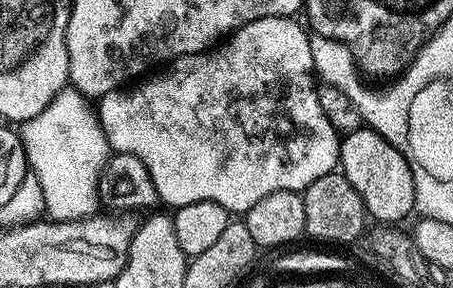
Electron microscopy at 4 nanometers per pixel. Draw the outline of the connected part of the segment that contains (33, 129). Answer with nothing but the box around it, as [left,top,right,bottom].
[19,88,111,222]

